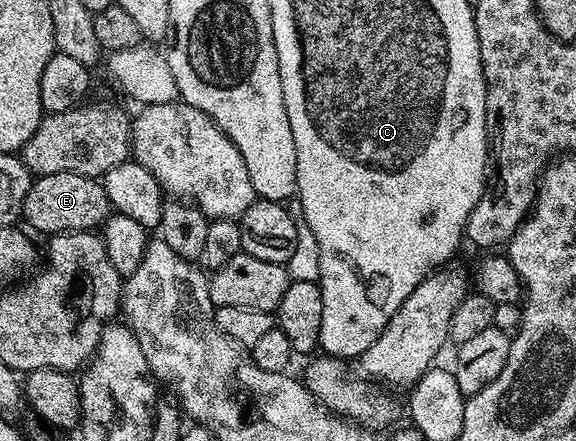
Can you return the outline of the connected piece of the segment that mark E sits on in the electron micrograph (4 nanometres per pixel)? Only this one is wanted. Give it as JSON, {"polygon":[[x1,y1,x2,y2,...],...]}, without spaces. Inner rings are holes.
{"polygon":[[56,172,35,177,22,205,22,218,27,222,25,225,45,236,71,234,74,230,97,231,111,213,112,207,101,181,76,172]]}

